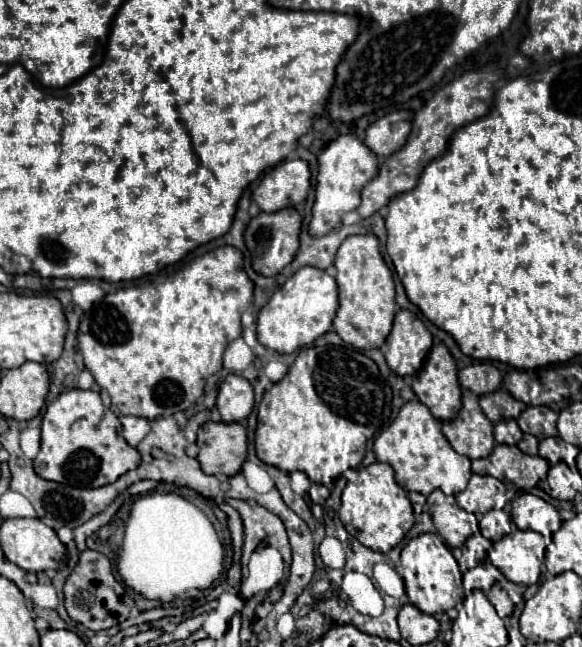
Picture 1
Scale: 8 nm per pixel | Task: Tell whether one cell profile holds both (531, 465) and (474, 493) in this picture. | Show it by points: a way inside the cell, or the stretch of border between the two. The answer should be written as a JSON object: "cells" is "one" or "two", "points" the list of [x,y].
{"cells":"two","points":[[474,473],[493,476],[493,478],[501,480],[507,486],[507,490],[517,494]]}

